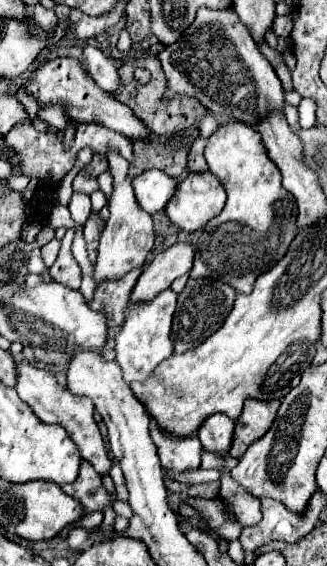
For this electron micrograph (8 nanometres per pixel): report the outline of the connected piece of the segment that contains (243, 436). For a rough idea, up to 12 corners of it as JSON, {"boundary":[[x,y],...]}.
{"boundary":[[246,401],[230,455],[240,459],[270,429],[280,401]]}

